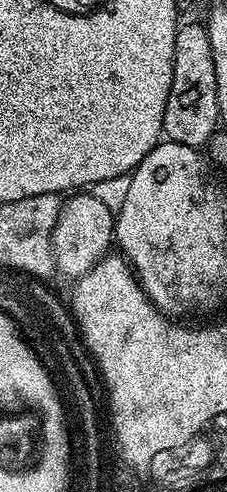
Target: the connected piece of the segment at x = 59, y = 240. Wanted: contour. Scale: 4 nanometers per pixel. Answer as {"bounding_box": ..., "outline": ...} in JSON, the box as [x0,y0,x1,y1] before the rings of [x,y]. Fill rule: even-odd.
{"bounding_box":[53,193,115,281],"outline":[[[73,193],[61,204],[53,230],[53,261],[58,272],[76,281],[92,269],[115,243],[115,213],[90,193]]]}

